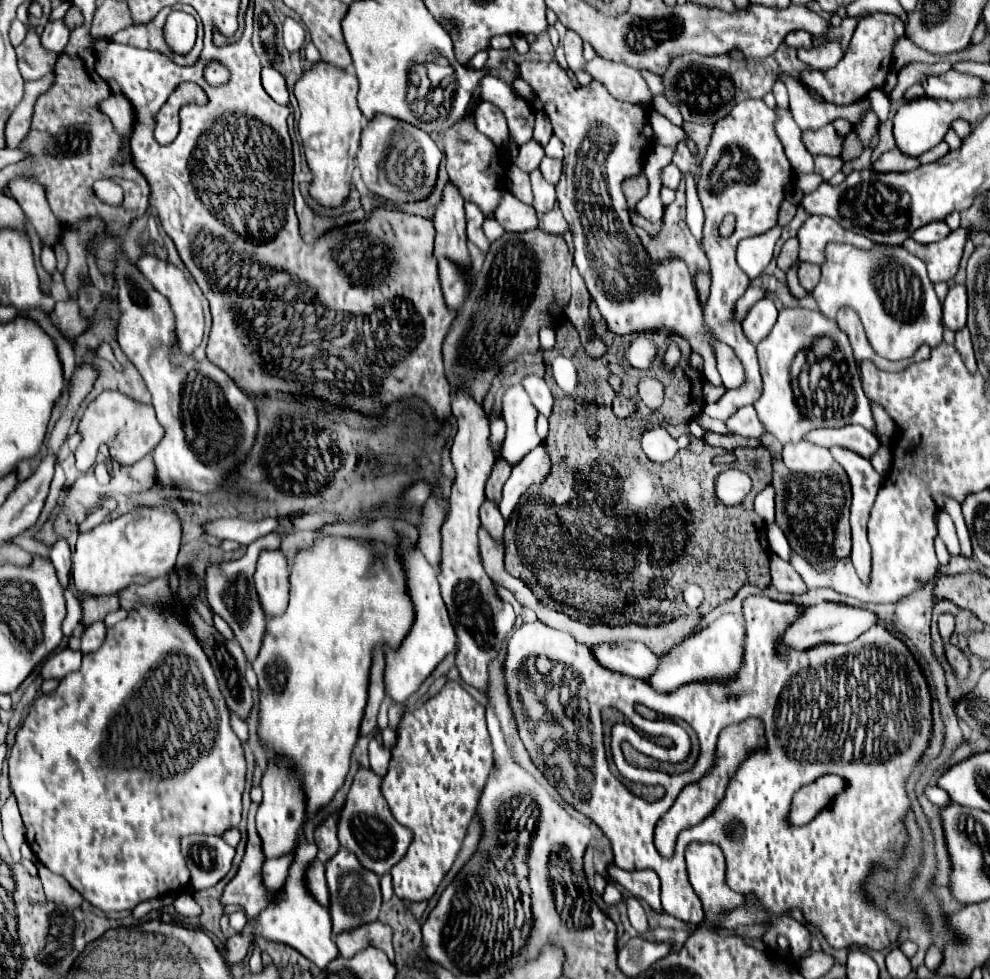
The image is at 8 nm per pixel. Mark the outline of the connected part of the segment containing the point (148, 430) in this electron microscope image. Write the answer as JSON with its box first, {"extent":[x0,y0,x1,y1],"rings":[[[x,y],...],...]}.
{"extent":[75,392,165,472],"rings":[[[101,392],[87,406],[83,418],[79,420],[77,432],[81,434],[81,444],[75,452],[75,458],[77,458],[77,468],[81,472],[87,472],[95,464],[97,448],[103,442],[109,446],[113,460],[121,464],[135,464],[161,442],[161,436],[165,436],[165,428],[161,428],[161,424],[155,418],[153,404],[143,404],[121,392]]]}

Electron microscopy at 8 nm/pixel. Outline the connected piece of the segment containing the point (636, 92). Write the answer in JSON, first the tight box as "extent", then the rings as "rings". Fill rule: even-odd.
{"extent":[581,60,651,104],"rings":[[[593,60],[593,62],[585,62],[581,70],[601,80],[611,92],[611,96],[617,100],[625,100],[633,104],[637,102],[651,104],[651,92],[645,80],[635,68],[629,68],[627,64],[613,64],[613,60],[601,60],[601,66],[599,66],[597,60]]]}

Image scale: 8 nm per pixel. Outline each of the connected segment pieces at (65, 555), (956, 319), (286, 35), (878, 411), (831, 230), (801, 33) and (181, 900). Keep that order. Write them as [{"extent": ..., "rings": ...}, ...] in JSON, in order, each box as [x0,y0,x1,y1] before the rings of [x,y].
[{"extent":[49,538,71,586],"rings":[[[59,538],[53,546],[51,546],[51,552],[49,552],[55,568],[57,568],[57,574],[59,574],[59,580],[63,586],[67,586],[69,582],[69,570],[71,570],[71,558],[69,558],[69,544],[65,538]]]},{"extent":[943,284,967,330],"rings":[[[953,284],[943,302],[943,324],[951,330],[965,328],[967,322],[967,290],[963,284]]]},{"extent":[283,18,305,52],"rings":[[[285,18],[285,22],[283,22],[283,42],[285,42],[285,48],[289,52],[301,50],[303,48],[303,40],[305,40],[303,26],[297,24],[293,18]]]},{"extent":[871,404,895,436],"rings":[[[871,404],[871,408],[873,408],[873,416],[875,416],[875,422],[877,422],[877,430],[881,432],[881,434],[887,434],[887,436],[891,436],[893,434],[893,430],[895,430],[895,424],[893,424],[893,420],[885,414],[885,410],[881,408],[881,406],[877,406],[877,404]]]},{"extent":[797,216,877,264],"rings":[[[811,216],[809,220],[799,228],[797,232],[799,238],[799,260],[803,262],[813,262],[813,264],[823,264],[825,262],[825,248],[829,242],[843,242],[851,244],[861,250],[869,250],[877,245],[877,242],[859,236],[851,230],[843,230],[836,220],[831,220],[827,216]]]},{"extent":[785,30,813,48],"rings":[[[795,30],[795,32],[789,32],[787,38],[785,38],[785,44],[787,46],[793,46],[793,48],[813,48],[813,40],[811,40],[811,34],[805,32],[805,30]]]},{"extent":[173,892,201,917],"rings":[[[183,892],[176,897],[173,903],[176,914],[184,917],[196,917],[201,914],[200,906],[191,895],[190,892]]]}]

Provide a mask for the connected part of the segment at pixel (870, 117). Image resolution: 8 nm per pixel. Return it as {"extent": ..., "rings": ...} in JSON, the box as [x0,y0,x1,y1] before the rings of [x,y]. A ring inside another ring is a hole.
{"extent":[853,110,879,147],"rings":[[[867,110],[863,119],[853,127],[853,131],[861,139],[863,146],[868,147],[871,138],[877,134],[877,128],[879,128],[877,116],[871,110]]]}

